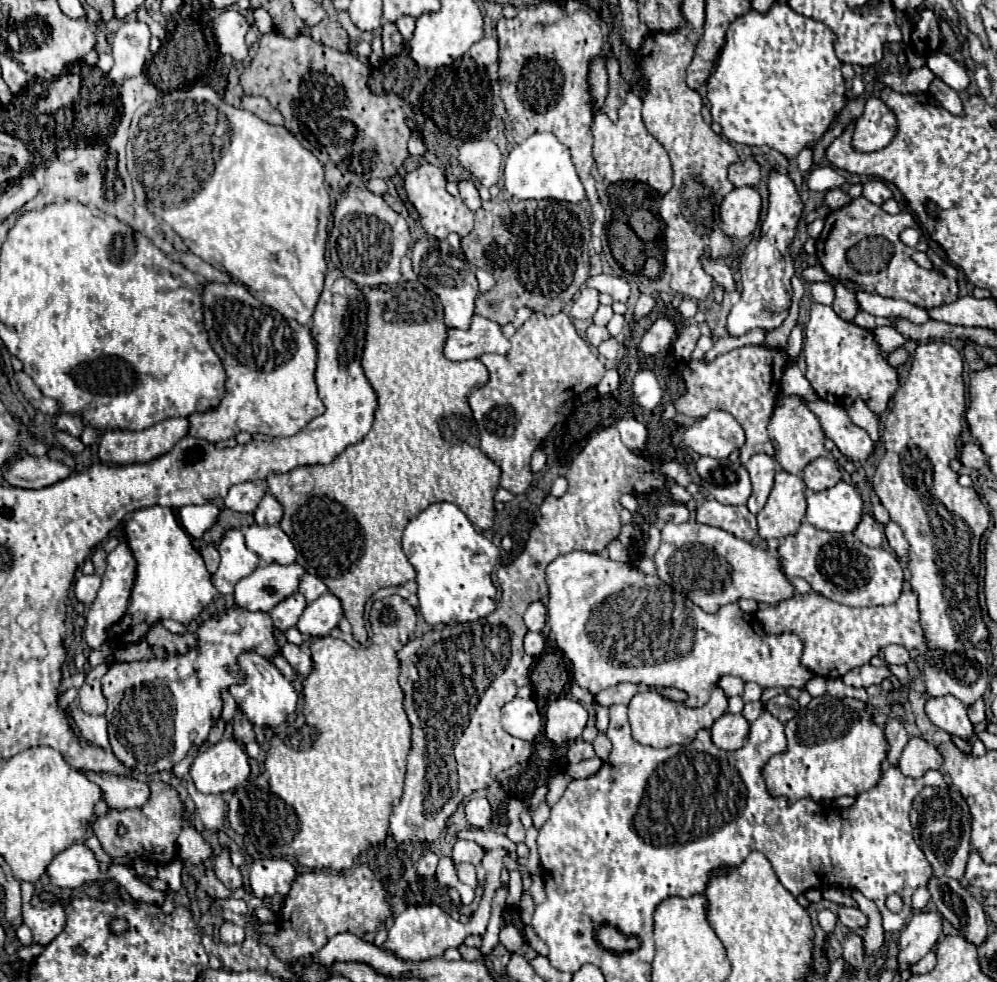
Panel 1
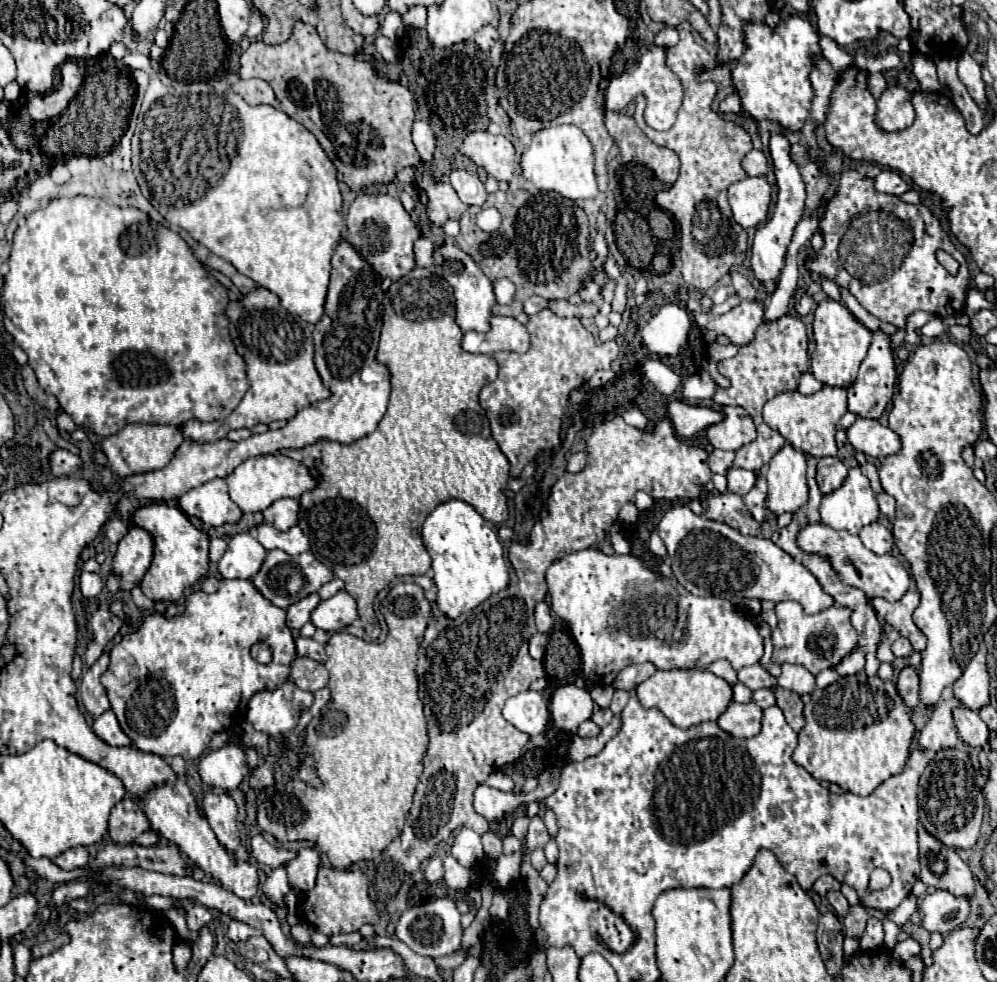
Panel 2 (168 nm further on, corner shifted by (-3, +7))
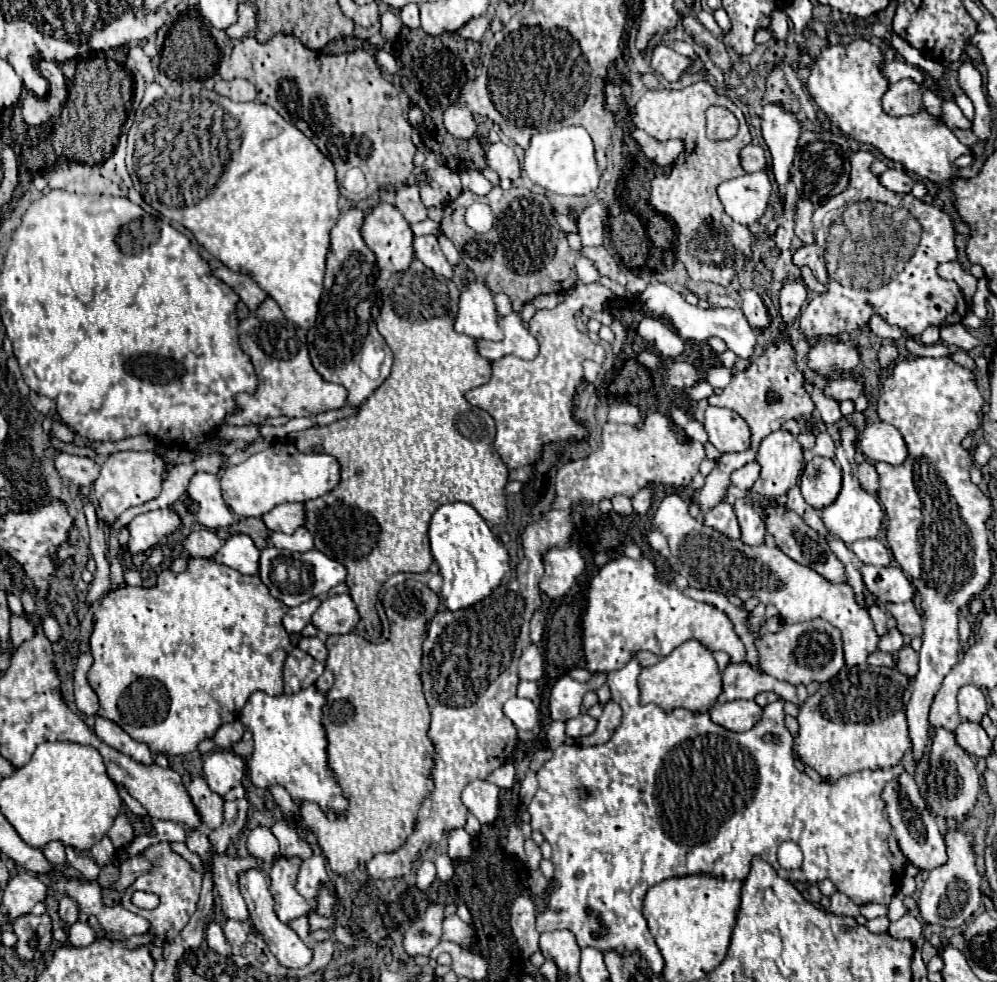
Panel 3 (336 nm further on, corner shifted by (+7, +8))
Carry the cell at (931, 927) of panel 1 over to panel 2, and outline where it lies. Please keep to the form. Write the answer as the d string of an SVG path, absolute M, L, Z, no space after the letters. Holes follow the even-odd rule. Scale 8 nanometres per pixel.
M934 890L926 894L920 904L922 926L928 932L940 932L942 936L960 928L970 914L970 898L952 898L948 890Z

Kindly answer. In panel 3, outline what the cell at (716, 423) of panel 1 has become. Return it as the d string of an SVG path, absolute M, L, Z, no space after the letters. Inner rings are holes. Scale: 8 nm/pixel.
M708 407L704 413L704 429L710 443L722 453L744 451L750 445L750 429L746 421L732 409Z

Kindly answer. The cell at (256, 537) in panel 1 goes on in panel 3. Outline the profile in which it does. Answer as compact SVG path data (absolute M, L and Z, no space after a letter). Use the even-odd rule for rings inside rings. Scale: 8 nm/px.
M298 527L294 533L286 535L286 533L270 533L268 541L274 545L274 547L280 547L280 549L288 549L288 551L310 551L314 547L312 543L312 537L308 533L306 527Z

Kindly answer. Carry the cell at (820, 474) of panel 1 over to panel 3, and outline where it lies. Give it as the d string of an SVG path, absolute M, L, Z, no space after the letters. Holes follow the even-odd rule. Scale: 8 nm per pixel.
M814 457L806 463L804 473L800 477L802 497L816 509L822 509L834 501L840 493L840 469L832 459Z

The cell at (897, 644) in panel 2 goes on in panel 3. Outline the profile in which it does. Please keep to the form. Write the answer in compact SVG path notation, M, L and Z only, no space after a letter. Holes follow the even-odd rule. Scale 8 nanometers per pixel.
M890 629L890 631L880 639L878 649L884 651L884 653L896 653L896 651L902 649L902 645L904 645L904 643L902 643L900 631L898 631L898 629Z

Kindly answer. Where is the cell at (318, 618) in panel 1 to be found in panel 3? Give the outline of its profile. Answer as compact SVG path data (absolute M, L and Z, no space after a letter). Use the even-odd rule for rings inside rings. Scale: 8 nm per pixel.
M348 593L328 597L320 603L318 611L312 615L312 625L326 635L350 633L358 623L358 611Z

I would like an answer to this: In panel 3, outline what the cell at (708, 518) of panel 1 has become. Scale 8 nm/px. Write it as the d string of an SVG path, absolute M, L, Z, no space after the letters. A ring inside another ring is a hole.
M720 501L716 507L712 507L704 515L704 523L718 529L720 533L724 533L730 539L740 539L740 525L736 521L732 505L728 505L726 501Z

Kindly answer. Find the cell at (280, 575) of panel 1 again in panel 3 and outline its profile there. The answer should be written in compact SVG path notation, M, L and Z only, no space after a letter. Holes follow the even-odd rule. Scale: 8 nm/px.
M268 545L260 553L258 577L270 589L272 597L276 597L288 607L296 607L312 597L328 593L334 585L342 583L346 579L346 569L342 563L326 557L324 553L318 553L316 549L308 553L292 553L292 551L276 549L274 545ZM280 585L282 585L282 591L280 591Z

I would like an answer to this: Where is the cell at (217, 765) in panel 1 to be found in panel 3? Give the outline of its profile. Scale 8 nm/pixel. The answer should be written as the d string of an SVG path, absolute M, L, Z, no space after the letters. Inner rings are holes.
M216 749L204 755L204 779L210 785L210 789L222 797L242 781L244 771L244 759L232 751Z

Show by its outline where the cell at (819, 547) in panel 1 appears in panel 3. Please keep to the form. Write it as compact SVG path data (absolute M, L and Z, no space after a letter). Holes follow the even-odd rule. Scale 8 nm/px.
M862 565L860 573L866 589L878 599L878 603L902 603L910 601L914 595L910 581L900 567Z

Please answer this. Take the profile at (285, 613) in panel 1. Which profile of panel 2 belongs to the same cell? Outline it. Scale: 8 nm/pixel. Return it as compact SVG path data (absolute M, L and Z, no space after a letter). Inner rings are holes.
M310 594L308 598L292 604L292 606L286 610L286 612L288 612L286 624L288 624L290 628L294 628L294 630L300 630L304 624L310 622L310 614L312 614L312 610L320 604L320 600L322 600L322 598L320 598L318 594Z

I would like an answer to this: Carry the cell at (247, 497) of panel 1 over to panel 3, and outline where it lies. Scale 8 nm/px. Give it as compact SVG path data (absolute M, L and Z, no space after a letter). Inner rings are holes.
M274 443L240 465L228 465L222 475L222 497L232 513L240 517L262 517L274 505L308 501L334 489L340 481L338 461L324 453L300 453L288 443Z

